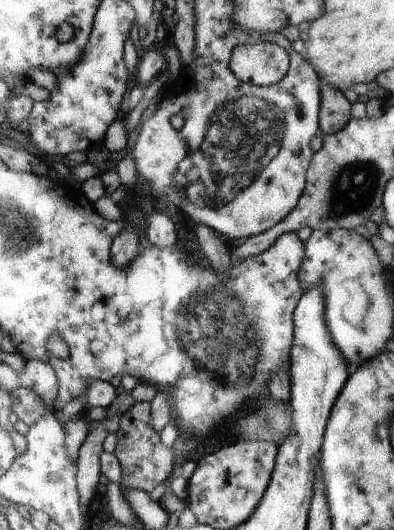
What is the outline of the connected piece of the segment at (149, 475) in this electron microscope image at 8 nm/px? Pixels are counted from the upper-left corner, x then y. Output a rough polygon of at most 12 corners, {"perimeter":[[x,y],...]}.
{"perimeter":[[150,402],[120,417],[114,454],[123,490],[151,493],[175,454],[151,426]]}

